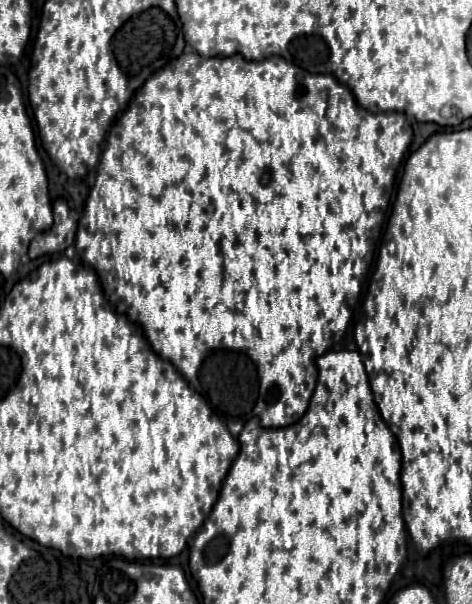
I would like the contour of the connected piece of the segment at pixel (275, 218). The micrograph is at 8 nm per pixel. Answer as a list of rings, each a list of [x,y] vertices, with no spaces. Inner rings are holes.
[[[181,54],[179,58],[175,58],[173,62],[169,62],[167,66],[163,66],[161,70],[157,70],[137,92],[135,96],[131,98],[131,102],[127,104],[127,108],[115,118],[115,122],[111,124],[109,128],[109,134],[107,134],[107,146],[101,154],[101,160],[99,160],[99,168],[97,168],[97,178],[95,178],[95,184],[87,196],[87,202],[85,202],[85,210],[83,210],[83,216],[81,220],[77,222],[77,234],[75,234],[75,250],[79,254],[79,258],[87,264],[91,264],[91,268],[97,272],[99,276],[99,282],[103,286],[103,292],[109,300],[109,304],[123,316],[127,316],[129,320],[135,320],[141,330],[143,330],[143,336],[149,340],[149,344],[153,346],[153,350],[157,350],[157,354],[161,354],[161,358],[173,362],[173,366],[177,366],[177,370],[181,370],[181,374],[185,376],[185,380],[189,382],[189,386],[193,386],[203,398],[205,402],[209,404],[209,408],[223,420],[223,422],[233,422],[233,420],[239,420],[239,422],[247,422],[249,418],[253,416],[259,416],[261,418],[261,424],[263,428],[283,428],[283,426],[289,426],[293,422],[297,422],[297,418],[301,418],[301,414],[305,414],[307,406],[309,406],[309,400],[313,396],[313,390],[315,390],[315,384],[311,378],[317,376],[317,364],[315,360],[325,354],[327,350],[336,342],[343,338],[345,332],[352,320],[352,311],[349,308],[349,304],[358,304],[357,301],[361,296],[361,279],[363,279],[367,269],[374,256],[376,249],[375,242],[379,238],[379,230],[385,222],[385,216],[387,216],[387,210],[389,210],[389,202],[391,202],[391,194],[393,194],[393,184],[395,184],[395,174],[397,174],[397,168],[409,148],[413,140],[413,130],[411,130],[411,124],[407,122],[405,114],[403,112],[369,112],[365,108],[361,108],[357,104],[357,100],[353,98],[353,92],[349,88],[345,88],[343,92],[343,86],[337,82],[337,78],[333,78],[331,74],[309,74],[307,70],[303,68],[297,68],[297,66],[291,66],[287,64],[283,58],[279,56],[273,56],[273,58],[267,58],[267,60],[261,60],[261,62],[255,62],[255,60],[245,60],[241,54],[233,54],[233,56],[225,56],[225,58],[203,58],[199,54]],[[263,172],[271,174],[269,182],[263,184],[261,178],[263,178]]]

